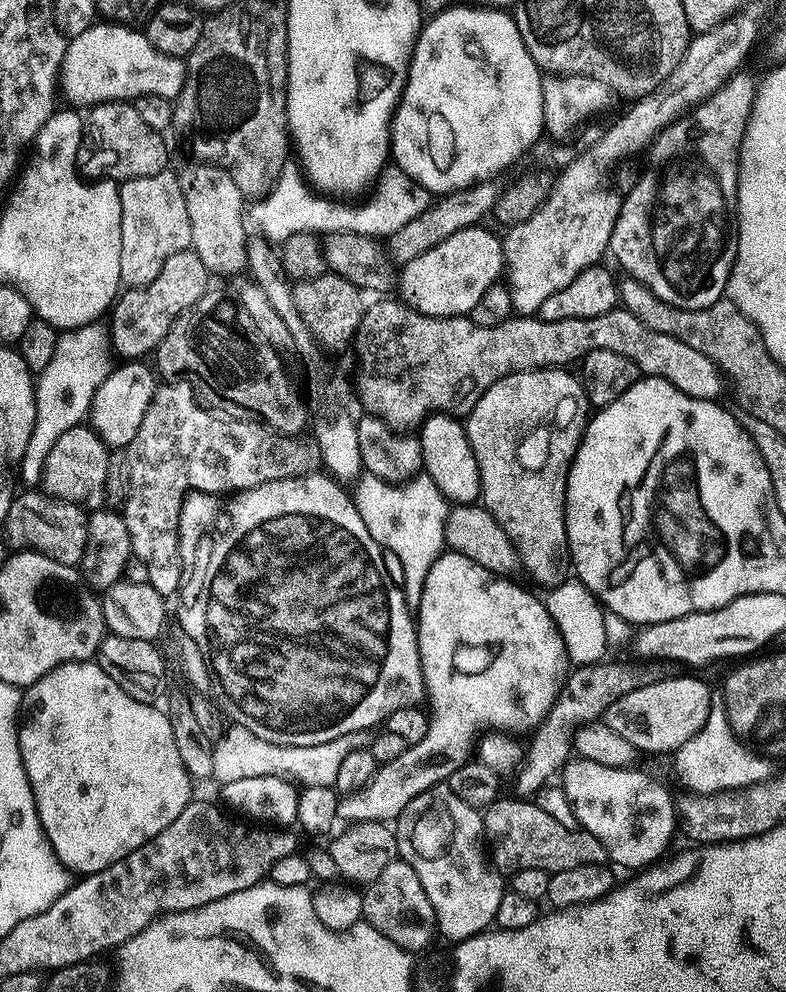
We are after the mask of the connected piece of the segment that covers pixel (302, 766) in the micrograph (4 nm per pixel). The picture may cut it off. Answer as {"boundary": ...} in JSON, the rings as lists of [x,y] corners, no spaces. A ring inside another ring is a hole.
{"boundary":[[[232,724],[231,728],[212,745],[214,750],[212,778],[220,786],[239,782],[242,778],[282,778],[304,788],[310,786],[331,788],[335,785],[338,769],[344,759],[354,754],[354,750],[368,748],[372,737],[373,733],[365,727],[357,732],[342,734],[342,738],[330,738],[330,742],[318,742],[318,746],[282,746],[250,734],[246,726]]]}

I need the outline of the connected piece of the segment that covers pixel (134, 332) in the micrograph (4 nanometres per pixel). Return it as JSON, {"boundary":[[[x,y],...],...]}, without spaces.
{"boundary":[[[187,248],[186,250],[178,250],[178,254],[173,254],[167,260],[162,266],[158,278],[154,278],[154,282],[141,288],[129,288],[121,291],[110,309],[110,317],[112,316],[110,339],[115,355],[117,357],[124,356],[120,358],[144,358],[147,352],[148,355],[155,353],[156,347],[160,345],[162,338],[166,338],[174,321],[188,308],[193,308],[194,305],[205,299],[206,293],[204,291],[208,288],[208,280],[210,281],[210,273],[206,270],[206,266],[202,266],[202,258],[198,258],[196,252]]]}

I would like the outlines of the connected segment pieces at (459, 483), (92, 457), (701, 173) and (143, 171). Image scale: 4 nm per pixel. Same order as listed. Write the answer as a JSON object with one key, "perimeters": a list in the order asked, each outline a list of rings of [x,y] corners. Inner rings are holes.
{"perimeters":[[[[433,414],[420,425],[418,439],[422,446],[423,471],[442,490],[452,504],[475,504],[481,499],[480,471],[474,450],[468,441],[468,429],[457,417]]],[[[83,423],[74,425],[54,446],[44,459],[44,469],[40,474],[39,487],[44,495],[54,500],[64,500],[67,504],[83,505],[88,500],[87,507],[99,509],[104,500],[104,487],[108,484],[108,456],[109,448],[100,441],[96,432]]],[[[737,74],[730,77],[718,91],[705,100],[697,108],[693,108],[686,116],[680,117],[669,128],[660,131],[659,142],[652,145],[650,155],[652,155],[652,169],[645,171],[637,186],[623,197],[620,205],[620,213],[614,222],[612,231],[612,243],[610,245],[610,256],[613,256],[627,275],[633,280],[642,282],[662,302],[670,302],[670,306],[681,308],[682,310],[702,310],[706,306],[714,306],[725,295],[728,287],[728,279],[734,266],[736,257],[736,247],[738,246],[738,225],[736,222],[736,187],[738,186],[738,170],[740,169],[740,147],[744,141],[744,131],[748,125],[748,116],[752,113],[752,103],[756,97],[757,81],[751,80],[745,74]]],[[[135,103],[94,104],[86,112],[86,140],[92,143],[92,153],[85,164],[83,161],[83,175],[123,182],[165,171],[168,148],[164,139],[161,133],[150,130],[142,122]]]]}

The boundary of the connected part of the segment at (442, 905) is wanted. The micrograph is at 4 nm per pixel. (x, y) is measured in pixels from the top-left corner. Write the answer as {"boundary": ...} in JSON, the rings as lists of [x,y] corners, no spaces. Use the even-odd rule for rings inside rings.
{"boundary":[[[447,783],[436,784],[430,790],[418,794],[418,798],[414,798],[414,802],[410,802],[405,806],[402,814],[397,816],[394,821],[394,831],[396,833],[396,850],[399,859],[404,860],[410,865],[414,870],[414,874],[418,874],[418,878],[422,882],[422,890],[426,890],[426,898],[430,898],[430,906],[434,906],[434,910],[436,911],[436,926],[441,937],[445,936],[446,939],[452,940],[451,942],[459,942],[493,927],[496,915],[498,914],[498,902],[502,902],[502,894],[506,890],[506,880],[493,867],[489,857],[486,855],[484,817],[481,809],[475,808],[474,806],[466,806],[466,802],[462,802],[462,798],[458,798],[458,794],[454,794],[454,790],[450,790]]]}

